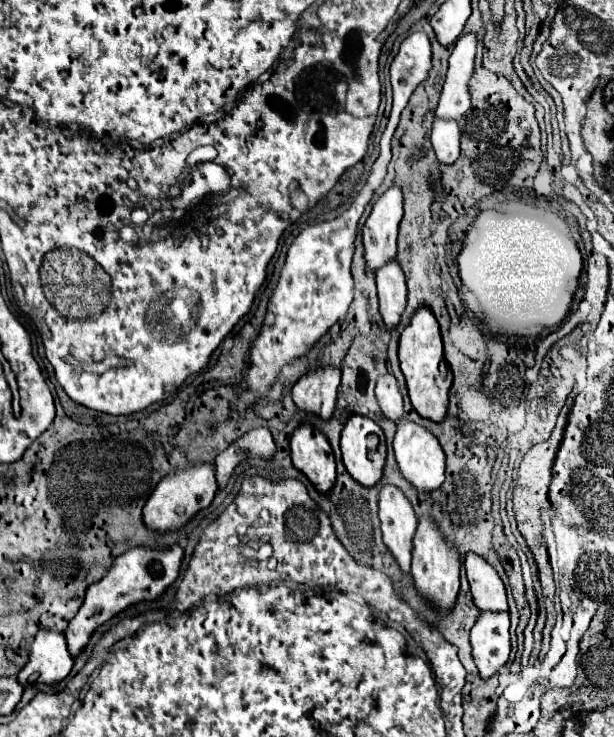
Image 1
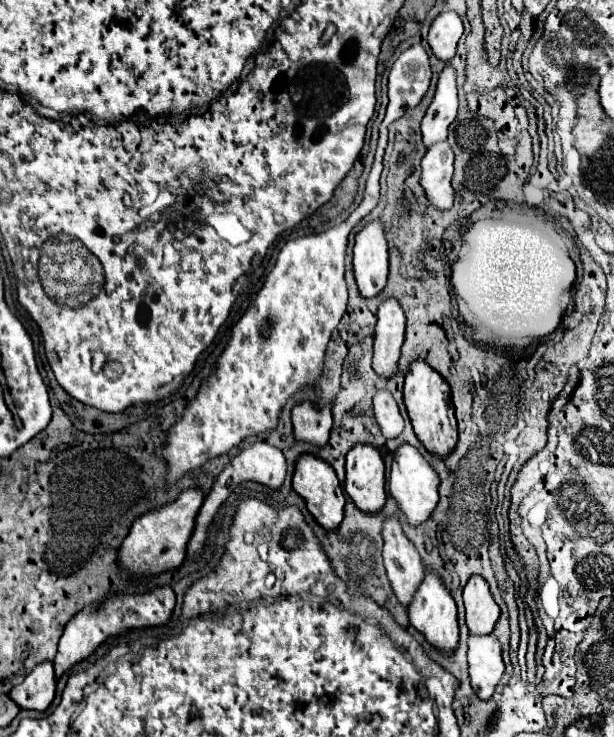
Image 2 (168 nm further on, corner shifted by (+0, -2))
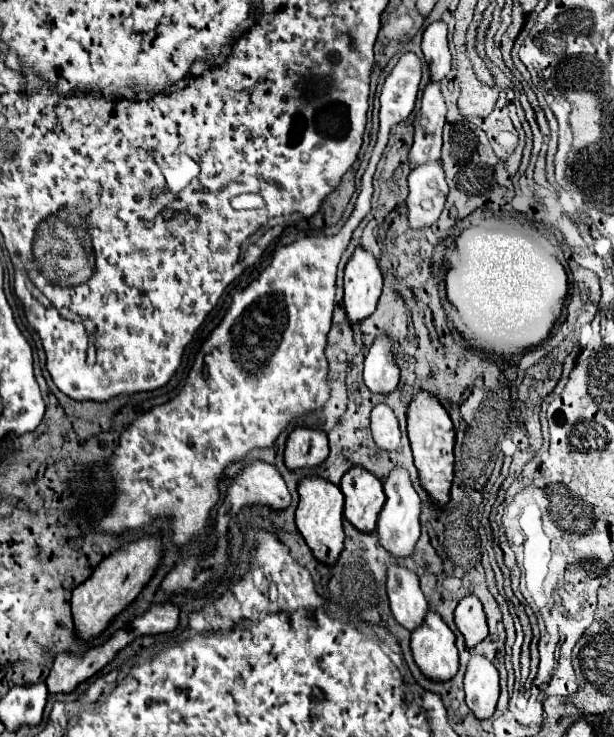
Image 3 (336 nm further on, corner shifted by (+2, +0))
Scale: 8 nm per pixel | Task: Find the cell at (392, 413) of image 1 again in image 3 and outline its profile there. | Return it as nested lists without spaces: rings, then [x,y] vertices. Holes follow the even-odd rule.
[[[378,403],[370,415],[370,431],[374,443],[384,451],[394,451],[400,445],[400,429],[398,419],[392,409],[384,403]]]

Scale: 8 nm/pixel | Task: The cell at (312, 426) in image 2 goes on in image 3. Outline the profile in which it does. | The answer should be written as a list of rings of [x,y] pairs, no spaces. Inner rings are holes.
[[[294,429],[286,441],[284,463],[290,471],[316,467],[328,457],[328,439],[324,431],[316,429]]]

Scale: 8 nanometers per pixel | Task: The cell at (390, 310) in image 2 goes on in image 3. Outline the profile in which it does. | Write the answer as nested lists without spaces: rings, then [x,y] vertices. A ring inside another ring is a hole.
[[[380,335],[364,361],[364,385],[372,393],[392,393],[398,387],[398,377],[400,373],[392,359],[390,339]]]

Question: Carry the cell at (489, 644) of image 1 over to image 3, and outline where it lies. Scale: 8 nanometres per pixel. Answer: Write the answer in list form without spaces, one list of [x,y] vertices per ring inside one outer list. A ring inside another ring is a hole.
[[[474,655],[470,659],[464,675],[464,693],[464,701],[476,719],[488,719],[494,715],[500,695],[498,671],[486,657]]]

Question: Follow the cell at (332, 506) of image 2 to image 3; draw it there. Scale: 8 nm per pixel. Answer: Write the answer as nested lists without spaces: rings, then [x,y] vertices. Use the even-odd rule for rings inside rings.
[[[304,477],[298,485],[298,493],[300,493],[300,503],[296,509],[298,531],[320,563],[334,565],[344,549],[344,529],[342,529],[344,495],[336,485],[330,485],[320,477]]]

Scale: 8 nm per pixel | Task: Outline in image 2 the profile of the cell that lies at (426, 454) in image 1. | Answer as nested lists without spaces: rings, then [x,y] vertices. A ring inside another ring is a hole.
[[[410,443],[400,445],[394,453],[392,475],[390,475],[390,495],[398,501],[402,513],[406,515],[410,525],[422,523],[434,511],[434,507],[438,503],[438,487],[440,487],[440,477],[438,477],[436,469],[420,455],[420,451],[416,447],[412,447]]]

